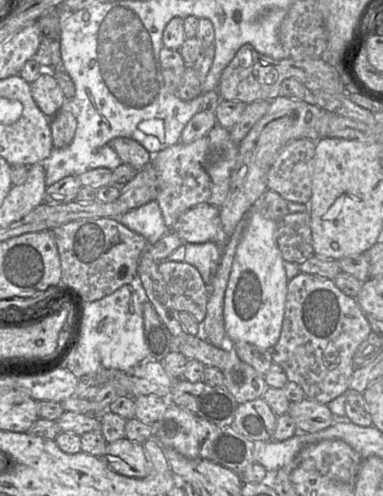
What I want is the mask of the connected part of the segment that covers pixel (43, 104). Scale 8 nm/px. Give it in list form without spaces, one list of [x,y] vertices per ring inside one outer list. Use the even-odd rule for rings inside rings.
[[[44,70],[38,79],[31,83],[30,89],[37,106],[48,118],[55,116],[66,101],[52,70]]]

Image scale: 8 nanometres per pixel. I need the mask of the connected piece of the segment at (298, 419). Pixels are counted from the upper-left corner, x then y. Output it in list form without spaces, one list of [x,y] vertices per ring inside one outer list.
[[[305,397],[300,402],[292,402],[287,412],[294,420],[298,432],[318,432],[330,427],[335,419],[325,404]]]

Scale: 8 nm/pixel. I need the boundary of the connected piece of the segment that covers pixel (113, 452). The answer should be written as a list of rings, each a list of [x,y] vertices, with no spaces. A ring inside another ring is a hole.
[[[127,438],[107,443],[101,461],[114,472],[131,478],[145,478],[151,473],[151,465],[146,459],[143,444]]]

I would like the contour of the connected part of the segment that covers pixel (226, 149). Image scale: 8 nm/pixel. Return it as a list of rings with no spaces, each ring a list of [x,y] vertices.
[[[217,124],[205,136],[190,144],[179,142],[152,155],[150,163],[159,178],[159,193],[155,201],[170,230],[185,211],[197,204],[207,203],[221,207],[229,191],[238,147],[233,142],[230,131]]]

